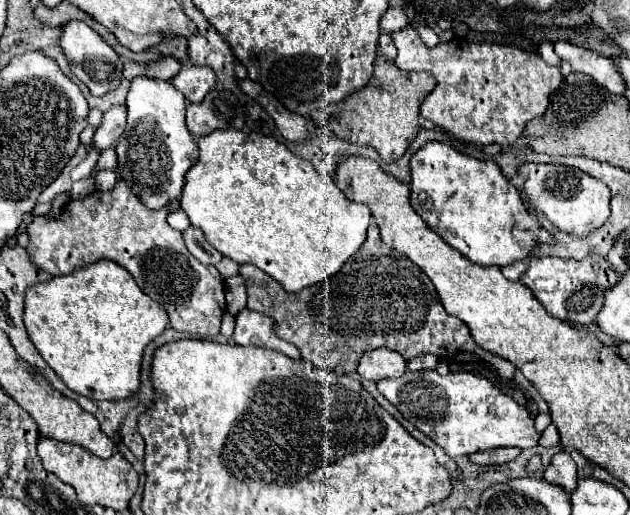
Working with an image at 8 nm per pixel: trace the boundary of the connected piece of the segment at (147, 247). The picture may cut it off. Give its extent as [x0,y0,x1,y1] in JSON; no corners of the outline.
[28,180,224,336]

